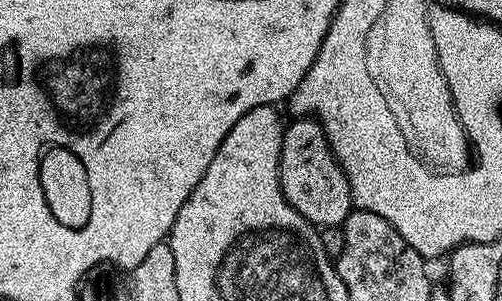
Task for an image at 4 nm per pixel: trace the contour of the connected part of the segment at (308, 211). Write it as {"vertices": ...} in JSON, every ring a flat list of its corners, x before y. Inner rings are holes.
{"vertices":[[295,118,284,127,279,181,289,206,293,206,297,214,301,214,310,224,320,229,342,226,353,210,349,178,341,165,335,161,331,144,327,141,323,125,318,119]]}

